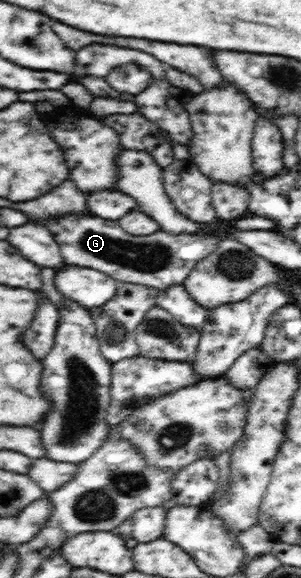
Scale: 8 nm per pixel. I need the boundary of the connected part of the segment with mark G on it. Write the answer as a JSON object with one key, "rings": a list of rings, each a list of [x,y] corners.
{"rings":[[[66,215],[38,223],[44,223],[44,227],[52,231],[68,265],[94,268],[120,284],[125,282],[147,285],[160,291],[171,285],[182,284],[192,271],[192,265],[196,265],[204,257],[207,258],[221,240],[210,233],[172,235],[160,229],[152,235],[130,235],[120,227],[119,222],[82,215]]]}

